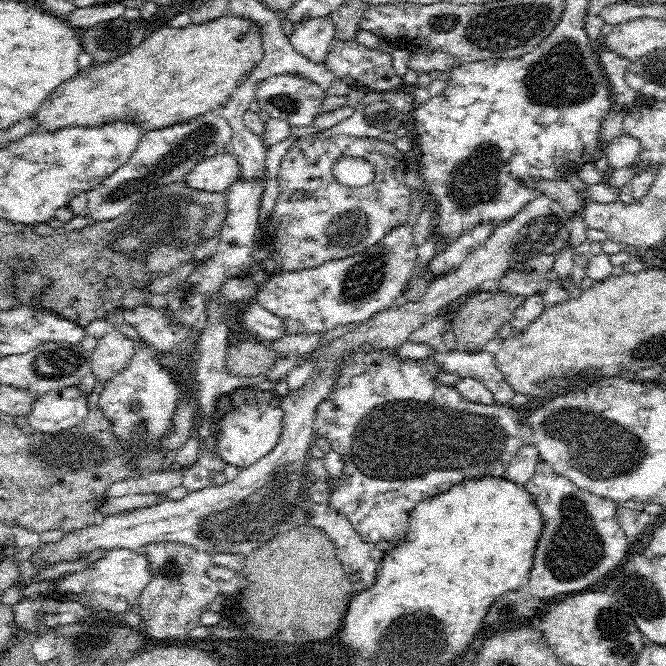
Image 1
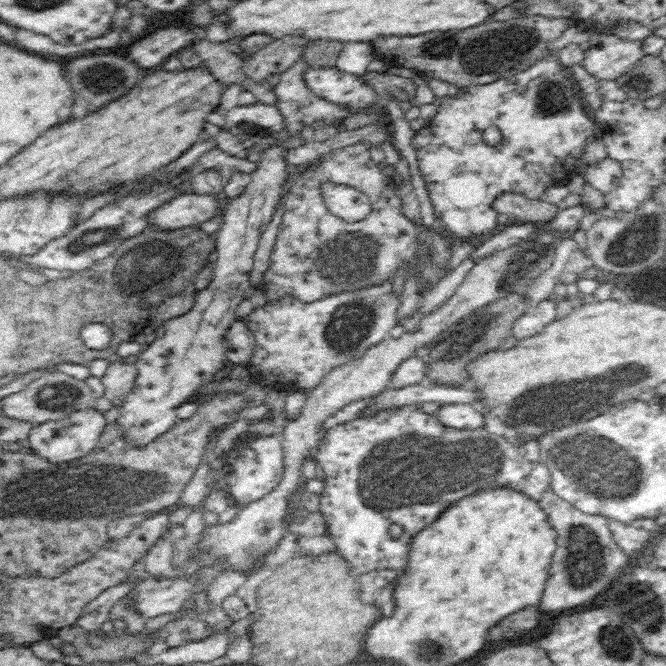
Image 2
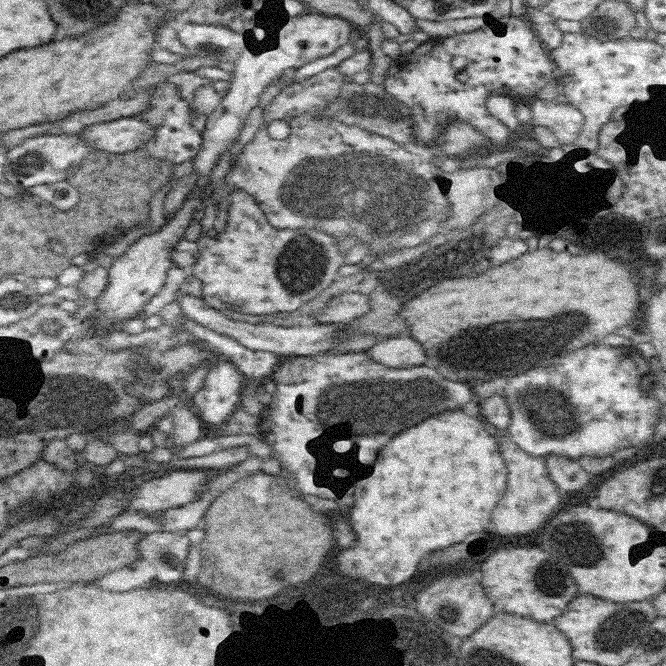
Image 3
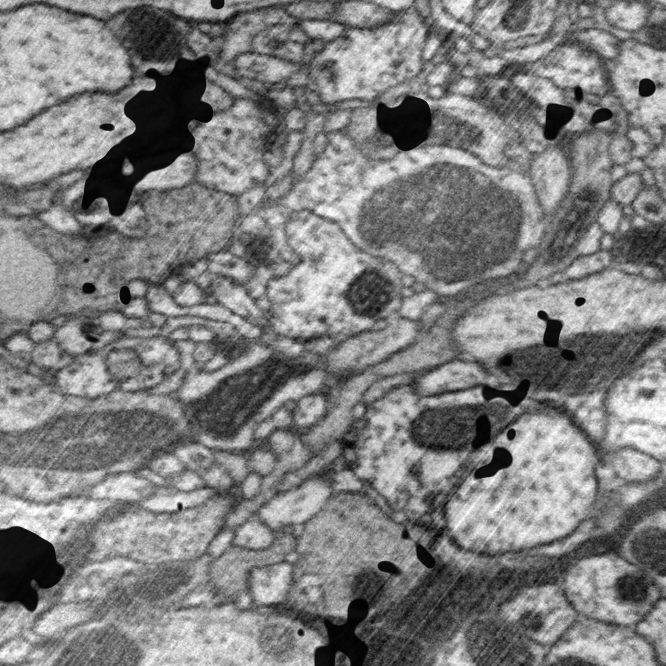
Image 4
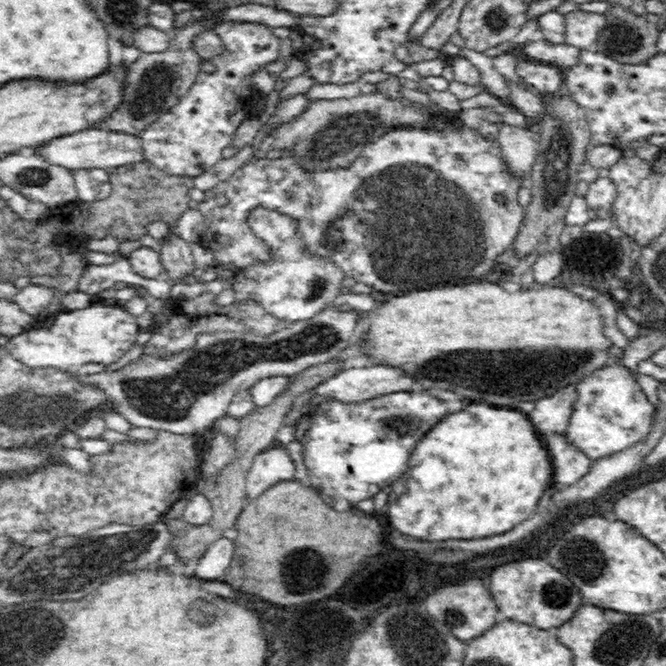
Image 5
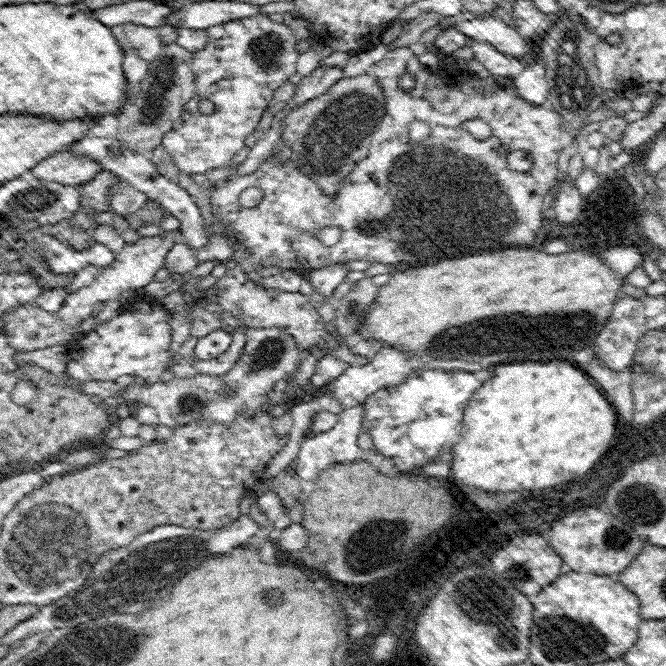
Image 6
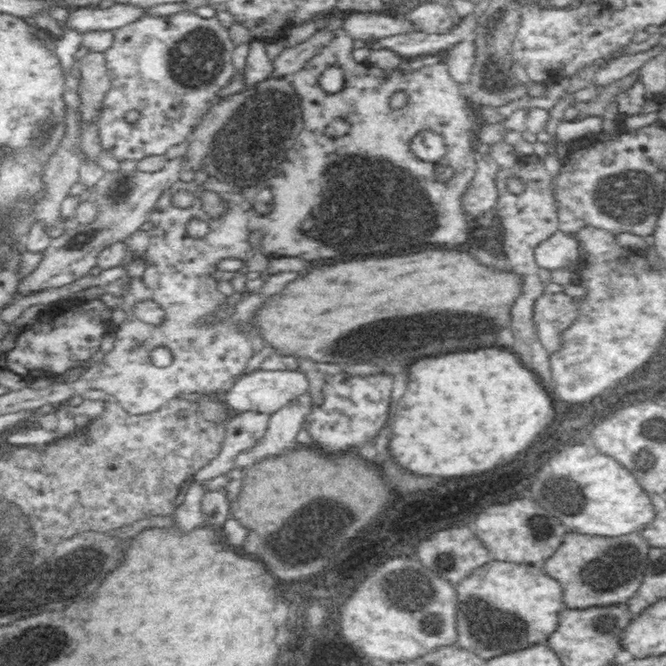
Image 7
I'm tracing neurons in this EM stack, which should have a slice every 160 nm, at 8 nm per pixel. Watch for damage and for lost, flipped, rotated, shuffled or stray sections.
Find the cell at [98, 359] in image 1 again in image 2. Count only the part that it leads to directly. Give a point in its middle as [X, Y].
[121, 377]

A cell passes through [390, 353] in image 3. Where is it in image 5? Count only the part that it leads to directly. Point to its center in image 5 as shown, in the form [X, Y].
[362, 381]

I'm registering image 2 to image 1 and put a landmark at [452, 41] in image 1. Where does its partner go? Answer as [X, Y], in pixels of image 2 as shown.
[444, 68]

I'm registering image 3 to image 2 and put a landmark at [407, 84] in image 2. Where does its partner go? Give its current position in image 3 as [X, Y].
[386, 18]

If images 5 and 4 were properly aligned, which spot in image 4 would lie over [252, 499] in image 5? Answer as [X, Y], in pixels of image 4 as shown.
[312, 511]

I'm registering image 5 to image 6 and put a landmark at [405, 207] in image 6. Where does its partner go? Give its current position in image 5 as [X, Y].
[377, 231]

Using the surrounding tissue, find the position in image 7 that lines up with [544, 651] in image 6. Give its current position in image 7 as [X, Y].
[479, 647]

